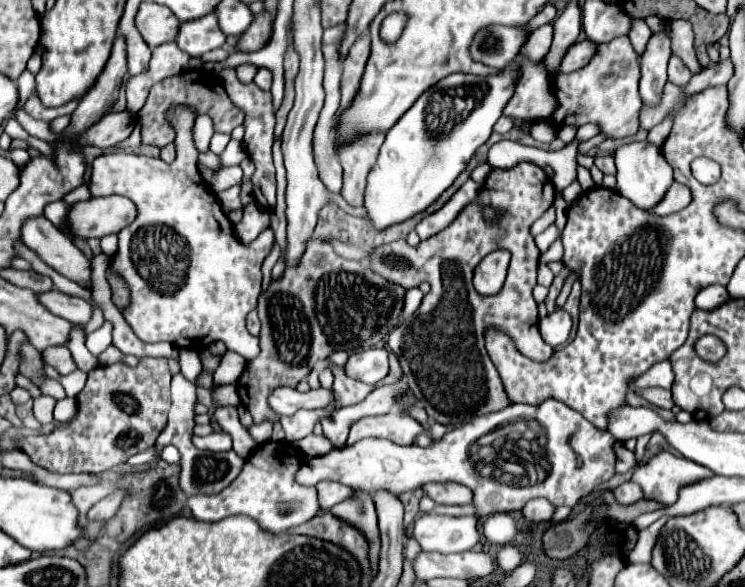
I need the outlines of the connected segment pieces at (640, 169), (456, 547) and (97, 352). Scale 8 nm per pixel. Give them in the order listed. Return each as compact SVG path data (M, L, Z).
M643 140L643 142L631 142L627 146L621 146L615 150L615 164L617 164L617 192L627 196L635 206L641 206L643 210L651 210L667 192L667 188L673 184L673 168L665 160L659 146Z
M423 514L413 524L413 538L425 552L465 552L479 544L481 534L477 532L477 520L443 514Z
M105 322L99 330L86 335L85 345L93 356L101 356L107 350L107 346L111 344L111 328L113 326L109 322Z

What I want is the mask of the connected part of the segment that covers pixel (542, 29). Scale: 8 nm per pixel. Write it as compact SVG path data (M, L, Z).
M545 24L545 26L539 26L537 30L531 32L527 44L523 46L521 54L529 56L531 60L535 62L541 62L541 58L549 52L549 46L551 46L551 38L553 38L553 26L551 24Z

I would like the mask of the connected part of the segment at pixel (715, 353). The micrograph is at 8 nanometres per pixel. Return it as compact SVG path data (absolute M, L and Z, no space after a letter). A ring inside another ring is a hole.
M703 336L697 340L695 344L697 354L701 354L701 358L705 360L719 360L725 354L725 346L721 346L721 340L713 338L713 336Z

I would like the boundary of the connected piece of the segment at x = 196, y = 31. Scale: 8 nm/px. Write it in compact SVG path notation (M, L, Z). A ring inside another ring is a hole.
M207 14L205 18L183 22L179 28L177 44L189 56L203 56L215 48L221 48L225 44L225 34L221 34L217 16Z

